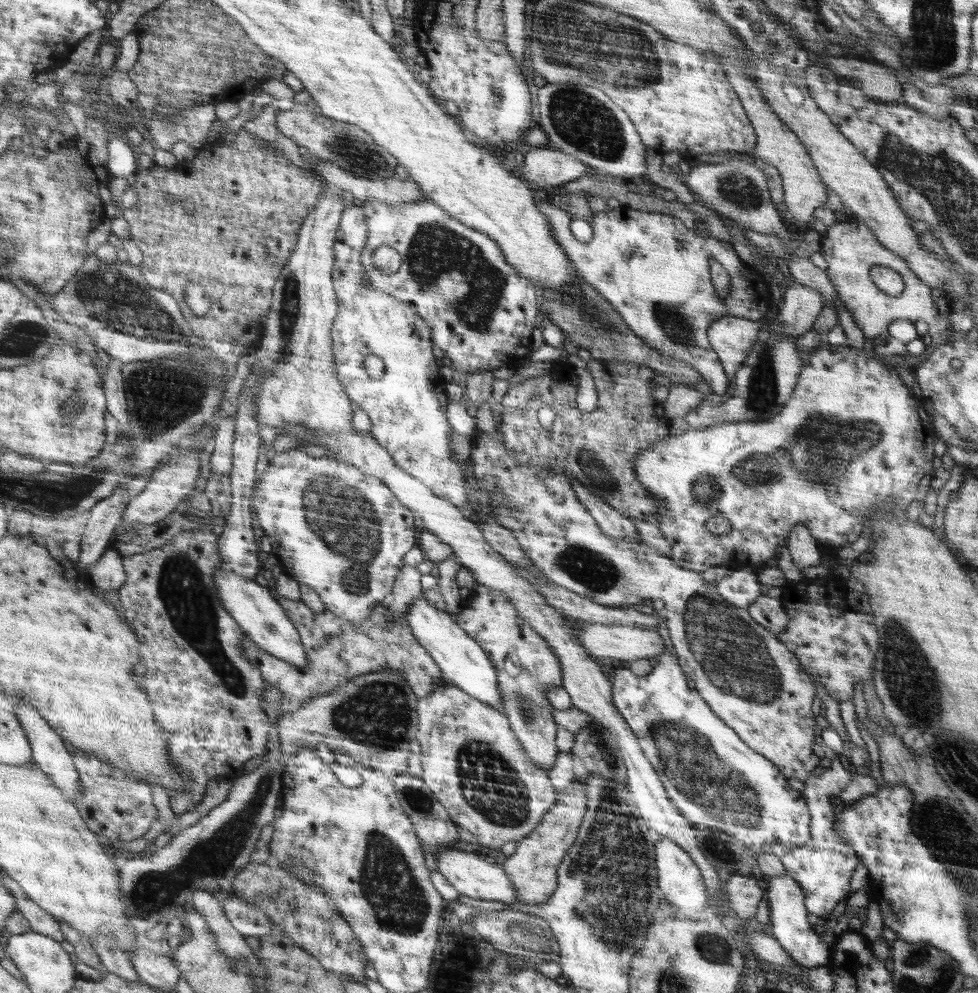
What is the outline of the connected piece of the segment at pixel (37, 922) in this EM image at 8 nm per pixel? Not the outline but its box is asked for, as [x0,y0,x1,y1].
[2,872,67,942]

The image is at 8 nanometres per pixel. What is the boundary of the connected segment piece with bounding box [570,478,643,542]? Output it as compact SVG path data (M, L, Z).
M570 480L575 495L595 518L600 530L610 536L612 540L630 540L630 542L643 542L636 525L627 516L608 506L602 498L596 498L588 488L584 488L578 480Z

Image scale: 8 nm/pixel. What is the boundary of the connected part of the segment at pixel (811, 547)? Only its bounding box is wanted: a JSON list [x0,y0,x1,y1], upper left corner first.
[787,524,822,571]

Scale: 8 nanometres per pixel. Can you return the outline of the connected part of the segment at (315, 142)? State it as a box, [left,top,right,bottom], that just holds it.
[275,106,398,180]

